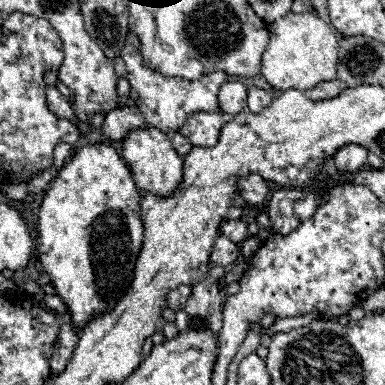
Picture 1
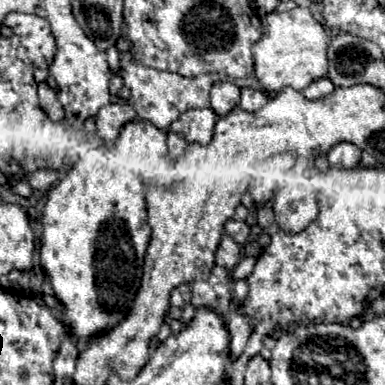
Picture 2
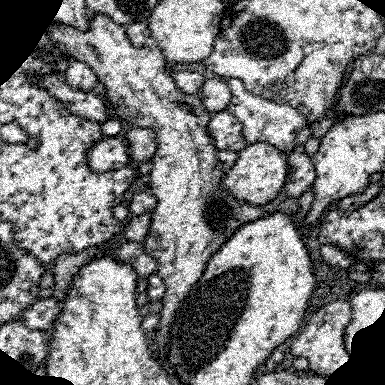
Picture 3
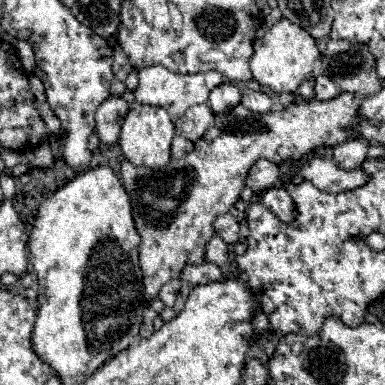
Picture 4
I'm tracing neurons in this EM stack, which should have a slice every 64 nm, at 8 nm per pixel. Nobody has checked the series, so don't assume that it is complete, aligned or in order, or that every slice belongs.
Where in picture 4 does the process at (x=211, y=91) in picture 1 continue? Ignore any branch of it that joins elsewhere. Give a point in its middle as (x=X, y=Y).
(x=159, y=87)

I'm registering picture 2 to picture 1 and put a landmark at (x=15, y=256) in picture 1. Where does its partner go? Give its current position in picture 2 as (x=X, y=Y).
(x=21, y=257)

